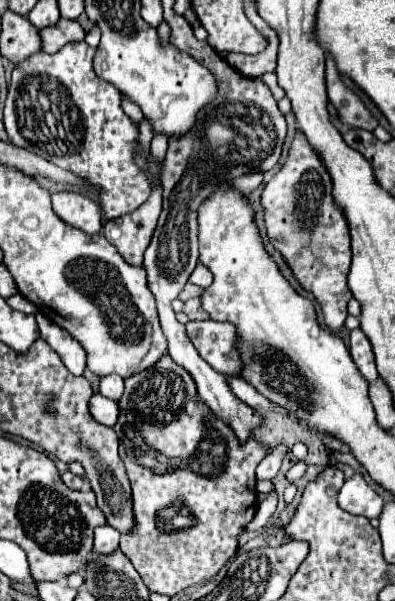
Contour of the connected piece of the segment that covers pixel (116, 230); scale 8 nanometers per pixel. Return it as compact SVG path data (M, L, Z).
M154 188L148 202L144 202L140 208L120 218L108 220L104 224L106 240L112 246L116 246L116 250L128 264L142 266L142 256L152 240L160 212L162 212L162 190Z

